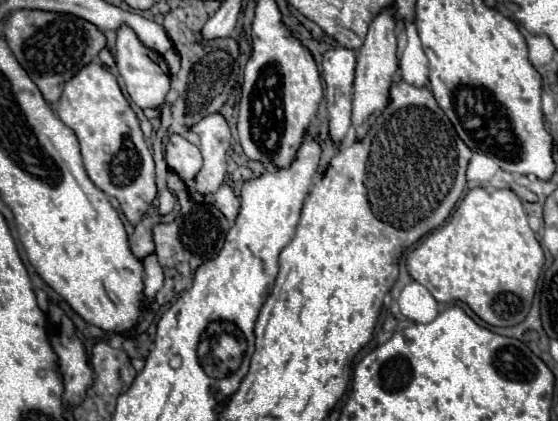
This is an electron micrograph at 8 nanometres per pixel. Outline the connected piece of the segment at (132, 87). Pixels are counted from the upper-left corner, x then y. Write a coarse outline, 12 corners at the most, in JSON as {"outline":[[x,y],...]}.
{"outline":[[116,30],[116,66],[132,102],[158,106],[170,88],[162,54]]}

